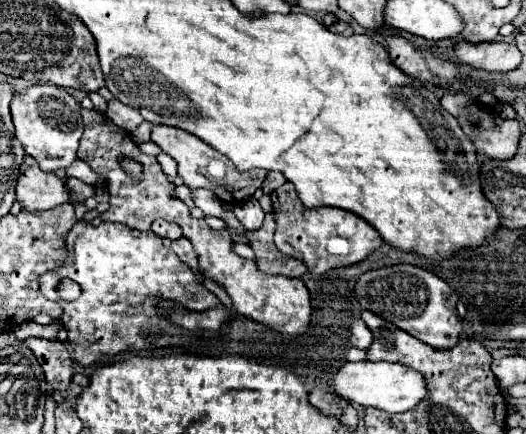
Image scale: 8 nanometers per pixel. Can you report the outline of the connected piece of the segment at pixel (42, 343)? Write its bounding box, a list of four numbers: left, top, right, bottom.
[26,339,74,391]

